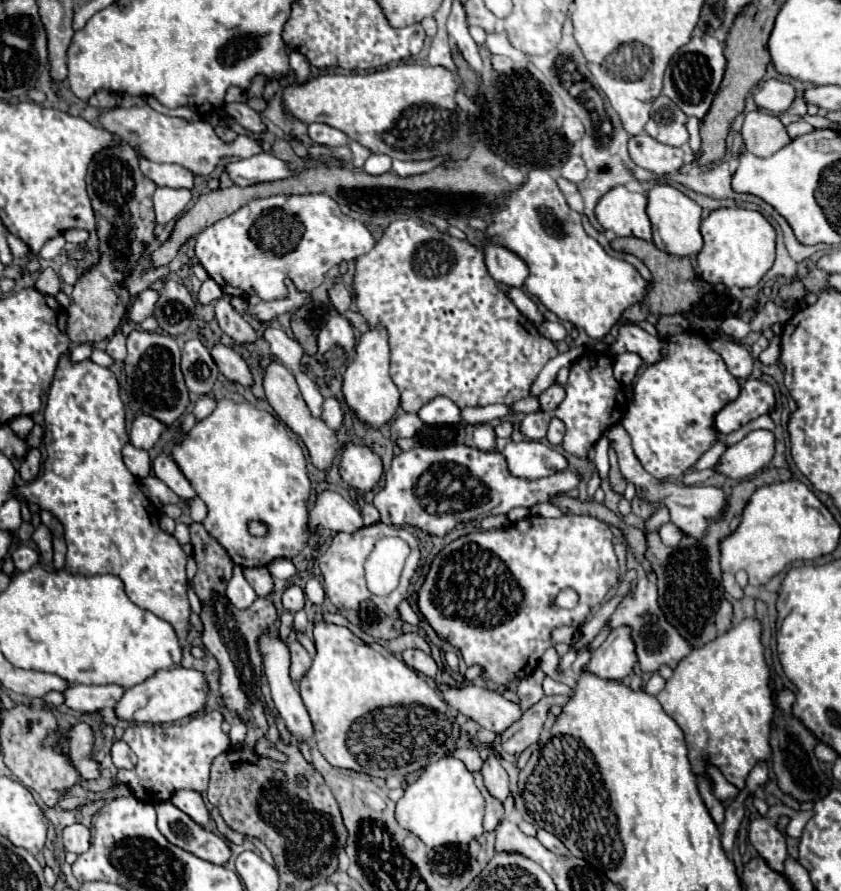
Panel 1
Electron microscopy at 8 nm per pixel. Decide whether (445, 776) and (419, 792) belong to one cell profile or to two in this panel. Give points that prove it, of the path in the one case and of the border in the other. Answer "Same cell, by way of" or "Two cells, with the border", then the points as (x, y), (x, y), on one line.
Same cell, by way of (431, 781)

